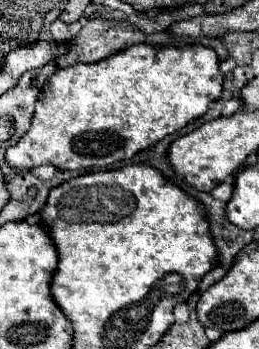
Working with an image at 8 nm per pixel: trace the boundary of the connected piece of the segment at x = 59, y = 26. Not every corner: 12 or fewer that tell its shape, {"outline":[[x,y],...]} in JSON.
{"outline":[[62,19],[50,23],[54,41],[72,41],[80,23],[64,23]]}

